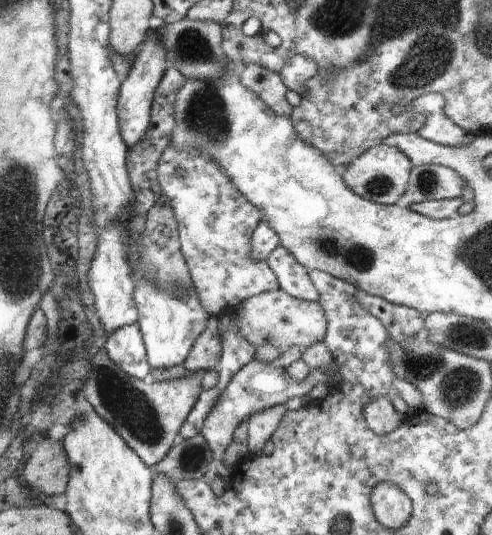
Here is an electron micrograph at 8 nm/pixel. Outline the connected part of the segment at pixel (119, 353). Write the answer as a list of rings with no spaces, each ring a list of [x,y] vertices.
[[[137,323],[115,330],[109,335],[104,348],[110,360],[131,377],[142,381],[152,371]]]

